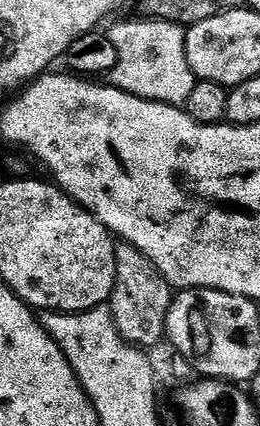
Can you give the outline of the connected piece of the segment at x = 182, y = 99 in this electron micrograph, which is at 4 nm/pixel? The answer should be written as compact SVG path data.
M137 19L126 20L123 24L114 24L108 28L109 38L116 46L118 55L118 65L108 76L109 83L145 100L185 105L196 83L192 66L188 66L186 28L163 20Z

